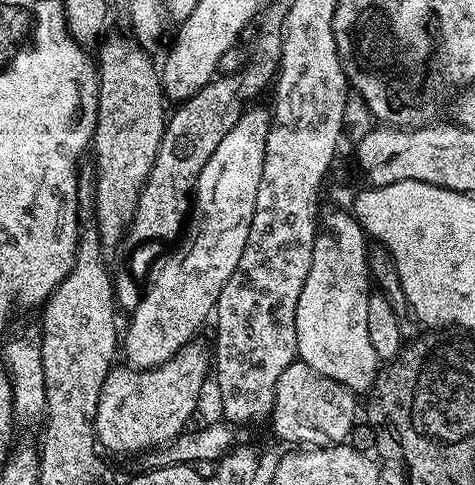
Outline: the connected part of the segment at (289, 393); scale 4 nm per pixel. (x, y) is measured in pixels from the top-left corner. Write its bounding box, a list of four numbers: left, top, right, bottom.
[269,359,355,447]

